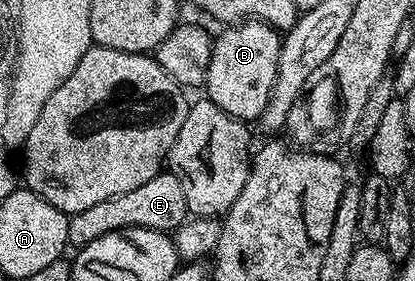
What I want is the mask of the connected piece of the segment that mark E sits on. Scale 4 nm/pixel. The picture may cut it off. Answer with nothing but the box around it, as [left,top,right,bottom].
[67,172,189,248]

